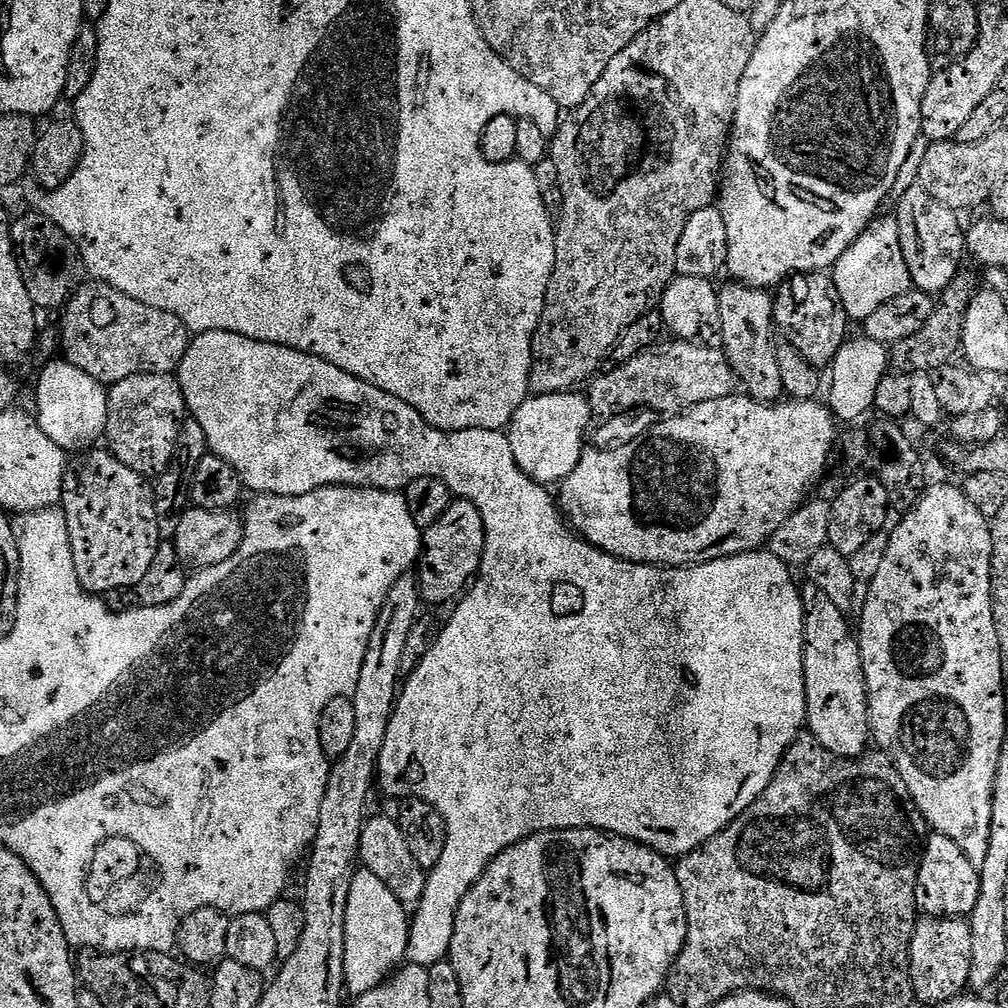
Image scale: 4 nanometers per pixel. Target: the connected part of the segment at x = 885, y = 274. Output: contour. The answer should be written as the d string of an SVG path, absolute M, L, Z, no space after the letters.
M877 217L832 267L833 291L851 321L865 322L876 310L906 288L904 259L900 252L900 223L897 217Z

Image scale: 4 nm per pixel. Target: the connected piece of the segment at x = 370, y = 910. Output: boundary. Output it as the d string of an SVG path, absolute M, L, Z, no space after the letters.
M360 870L355 873L353 881L350 885L350 898L346 902L346 942L344 943L344 984L349 993L353 992L353 997L359 998L364 996L370 990L374 990L379 984L384 983L397 968L405 963L408 955L408 933L410 931L410 919L406 913L405 905L401 904L400 900L386 886L386 882L382 882L382 878L378 878L378 874L367 870Z

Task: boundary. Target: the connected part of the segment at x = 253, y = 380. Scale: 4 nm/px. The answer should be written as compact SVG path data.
M201 332L189 343L188 351L184 355L184 360L179 364L178 383L180 393L184 396L184 402L187 411L196 419L196 424L200 427L200 432L204 435L204 440L208 443L207 451L219 460L224 460L240 477L240 483L245 489L248 488L252 494L267 494L270 496L304 496L310 491L312 479L320 486L336 486L341 483L340 476L344 476L348 472L348 468L352 467L353 460L344 452L327 452L326 449L320 448L320 427L324 428L331 422L336 427L336 432L346 439L352 440L352 444L358 451L363 452L366 456L376 456L383 458L384 456L396 456L396 460L400 460L400 456L408 456L408 460L412 460L412 464L420 464L420 460L428 460L428 432L432 428L428 424L424 427L424 432L420 432L420 428L412 428L412 424L416 424L416 420L424 420L422 414L418 414L418 410L414 406L410 406L406 402L402 402L397 396L386 394L378 386L374 386L370 382L360 380L354 374L350 374L345 368L334 366L330 361L323 360L320 356L311 356L310 354L298 354L297 352L285 351L284 348L269 347L267 344L255 344L253 339L247 340L242 334L234 334L233 332Z

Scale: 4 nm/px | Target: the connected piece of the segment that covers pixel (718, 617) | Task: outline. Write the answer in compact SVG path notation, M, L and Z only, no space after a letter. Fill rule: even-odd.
M775 551L742 552L739 556L722 557L708 564L694 564L687 568L632 564L628 560L617 560L615 556L608 556L604 559L604 564L596 564L596 568L600 568L596 576L604 576L604 580L596 580L596 584L600 584L600 592L592 592L592 596L588 596L592 604L588 604L588 600L584 600L584 596L576 596L576 592L572 592L572 596L552 596L552 592L548 592L548 576L536 576L536 580L532 580L532 572L528 572L528 580L520 580L520 584L516 584L516 576L508 572L508 564L504 564L504 556L484 556L484 561L480 563L478 579L467 589L463 599L455 605L456 613L449 618L448 625L445 626L440 637L433 642L432 649L421 658L420 665L412 672L412 677L408 681L406 679L403 681L392 711L390 731L385 734L388 740L388 749L385 751L386 765L390 772L400 774L401 779L416 787L417 797L424 796L425 802L430 807L436 808L435 815L443 820L445 848L497 848L498 851L505 852L510 846L525 843L528 836L539 832L563 834L574 828L590 828L622 836L638 844L645 844L647 848L653 848L665 858L687 856L689 852L701 848L707 840L713 840L724 828L729 828L739 820L740 815L763 794L766 786L770 786L789 748L801 739L808 723L806 682L804 681L804 597L801 585L796 585L796 580L792 577L793 569L780 560Z

